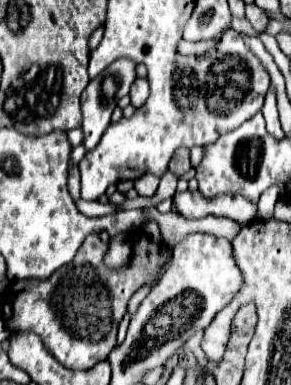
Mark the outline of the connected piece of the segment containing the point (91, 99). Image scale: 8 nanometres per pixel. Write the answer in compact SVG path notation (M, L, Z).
M118 59L110 67L106 67L96 79L92 79L88 83L88 87L84 89L84 93L82 93L82 131L84 131L84 143L82 145L86 147L86 151L94 149L100 143L106 127L110 125L110 117L112 117L114 107L118 105L120 97L128 95L134 77L136 77L134 63L130 59Z

